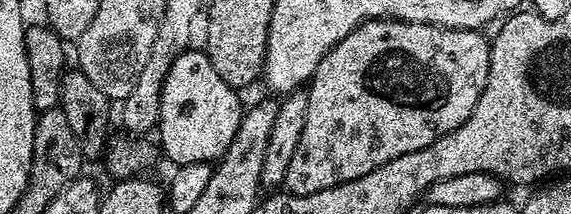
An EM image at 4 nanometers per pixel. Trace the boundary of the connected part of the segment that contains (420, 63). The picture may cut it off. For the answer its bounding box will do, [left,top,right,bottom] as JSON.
[285,17,490,197]

